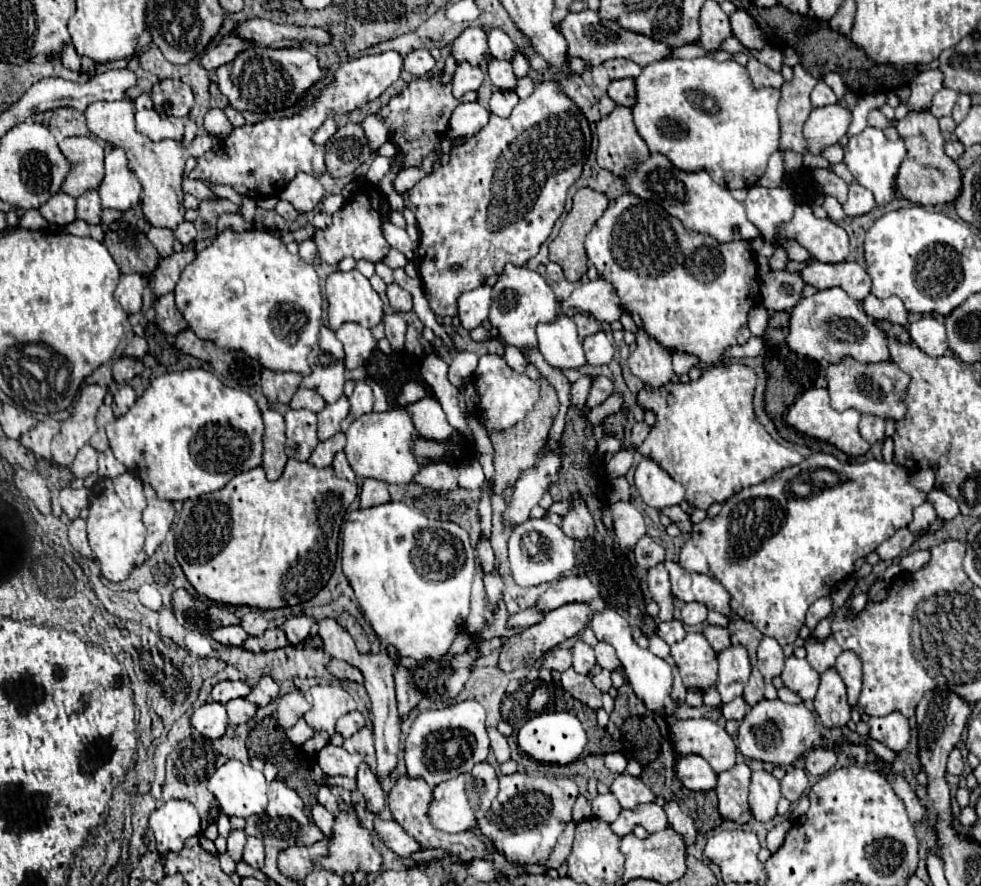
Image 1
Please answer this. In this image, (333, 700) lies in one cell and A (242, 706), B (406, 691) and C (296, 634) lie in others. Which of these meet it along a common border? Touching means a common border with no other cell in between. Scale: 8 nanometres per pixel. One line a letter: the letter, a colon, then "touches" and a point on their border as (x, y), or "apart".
A: apart
B: apart
C: apart

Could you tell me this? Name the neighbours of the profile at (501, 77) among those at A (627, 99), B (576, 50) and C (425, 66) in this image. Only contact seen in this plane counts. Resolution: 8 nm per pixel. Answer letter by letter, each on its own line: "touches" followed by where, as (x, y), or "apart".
A: apart
B: apart
C: apart

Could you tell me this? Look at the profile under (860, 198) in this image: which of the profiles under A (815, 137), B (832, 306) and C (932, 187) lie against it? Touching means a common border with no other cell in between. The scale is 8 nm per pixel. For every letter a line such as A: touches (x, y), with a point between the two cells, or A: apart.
A: apart
B: apart
C: apart

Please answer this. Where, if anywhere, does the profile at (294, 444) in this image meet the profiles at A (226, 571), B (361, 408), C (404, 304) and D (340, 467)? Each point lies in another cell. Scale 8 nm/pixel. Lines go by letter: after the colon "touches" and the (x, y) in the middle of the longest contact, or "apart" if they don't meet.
A: touches (297, 459)
B: apart
C: apart
D: apart

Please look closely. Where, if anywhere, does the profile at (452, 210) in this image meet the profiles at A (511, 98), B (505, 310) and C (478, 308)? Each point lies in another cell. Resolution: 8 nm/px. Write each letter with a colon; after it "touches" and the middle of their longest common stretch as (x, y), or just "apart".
A: touches (507, 116)
B: touches (512, 264)
C: touches (465, 292)

